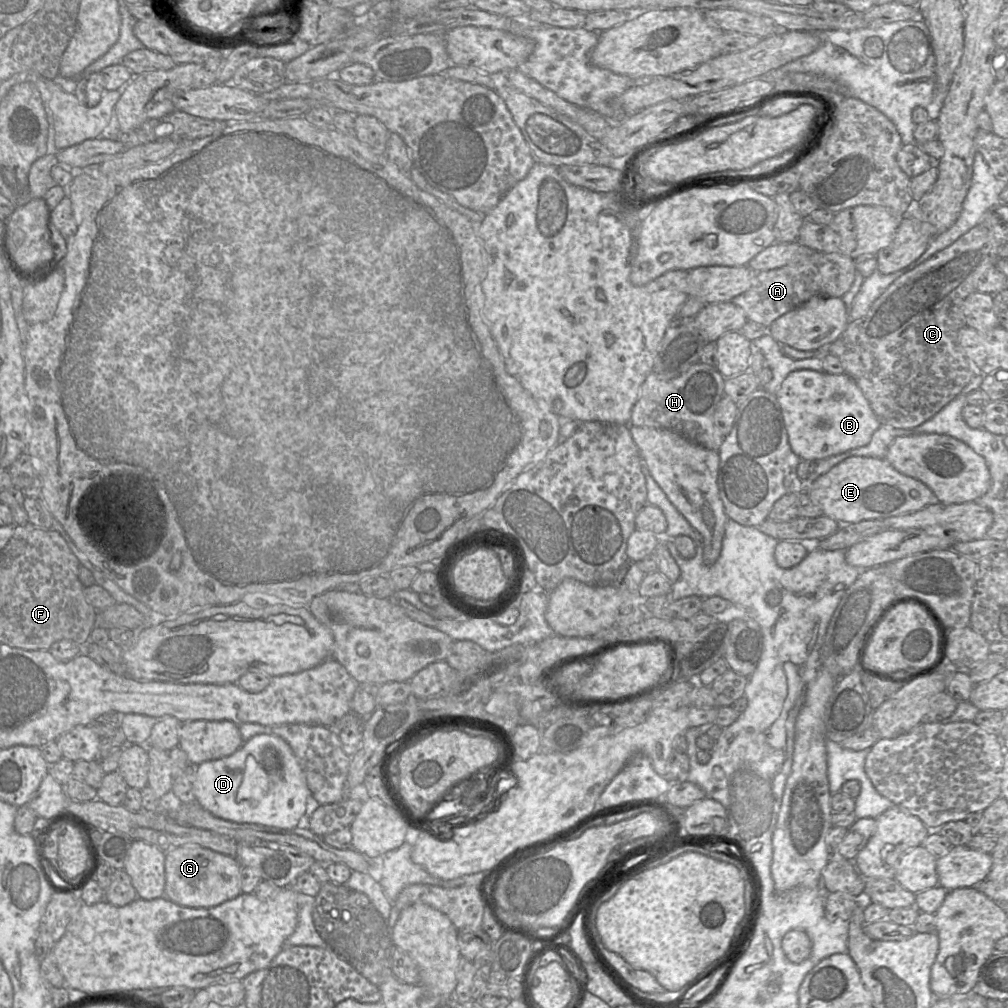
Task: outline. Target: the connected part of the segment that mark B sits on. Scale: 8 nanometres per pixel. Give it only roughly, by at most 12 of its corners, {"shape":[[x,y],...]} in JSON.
{"shape":[[792,371],[776,397],[789,445],[818,461],[881,425],[846,373]]}

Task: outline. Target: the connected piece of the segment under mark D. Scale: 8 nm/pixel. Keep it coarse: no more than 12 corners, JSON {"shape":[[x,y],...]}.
{"shape":[[255,735],[199,764],[215,817],[298,826],[310,795],[291,747]]}

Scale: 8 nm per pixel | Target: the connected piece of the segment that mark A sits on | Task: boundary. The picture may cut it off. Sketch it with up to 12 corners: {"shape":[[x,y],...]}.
{"shape":[[814,252],[757,272],[731,301],[770,327],[814,296],[842,298],[854,259]]}

